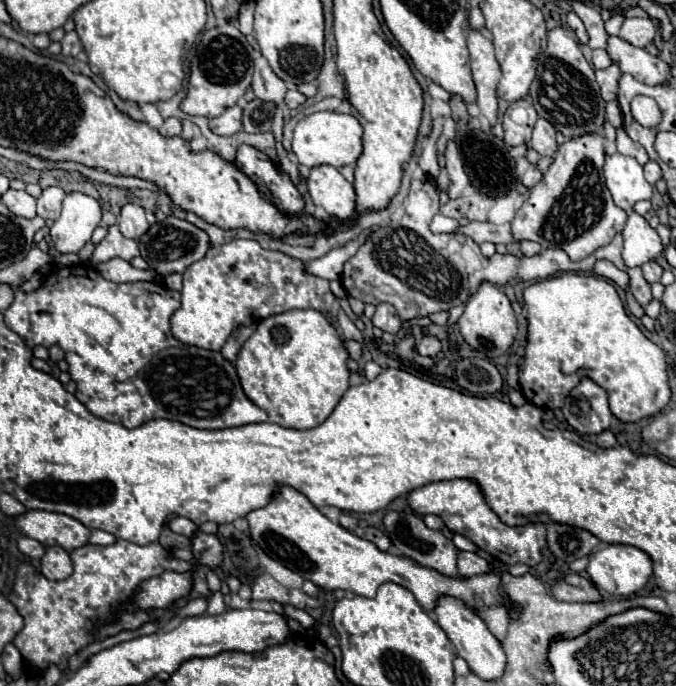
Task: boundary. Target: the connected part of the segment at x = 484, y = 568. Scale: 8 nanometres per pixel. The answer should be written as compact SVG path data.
M460 551L458 555L458 573L460 577L476 577L476 575L484 575L490 571L490 563L482 557L478 557L476 553L466 553Z

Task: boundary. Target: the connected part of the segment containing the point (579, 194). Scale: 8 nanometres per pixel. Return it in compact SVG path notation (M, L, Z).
M590 133L558 147L554 163L512 219L514 241L536 241L544 249L562 249L572 261L580 261L598 247L608 245L622 231L626 213L614 205L602 181L602 139L600 133Z

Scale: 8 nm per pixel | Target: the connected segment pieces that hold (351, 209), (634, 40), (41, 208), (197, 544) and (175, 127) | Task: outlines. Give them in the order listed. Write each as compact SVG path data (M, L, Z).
M320 165L310 169L306 181L314 205L322 207L328 215L342 221L354 217L356 213L356 193L354 187L340 175L338 169L330 165Z
M634 17L634 19L626 19L622 23L622 29L618 33L620 39L632 43L634 47L646 47L648 43L654 41L656 37L656 27L652 23L652 19L648 17Z
M46 187L38 197L38 215L44 219L58 219L66 193L60 187Z
M198 533L192 539L192 551L206 567L218 567L222 563L222 545L216 535Z
M176 117L166 119L166 121L164 121L164 125L160 127L160 133L162 133L164 137L180 135L180 133L182 133L182 123L180 123L180 119L176 119Z

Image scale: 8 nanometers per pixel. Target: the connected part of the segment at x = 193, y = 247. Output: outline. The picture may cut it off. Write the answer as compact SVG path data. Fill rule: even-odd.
M166 217L162 223L156 223L142 239L140 239L140 253L142 257L148 261L148 265L160 273L160 275L170 275L170 273L184 273L184 269L202 259L206 255L210 247L210 241L208 241L208 235L194 227L192 223L184 221L184 219L178 219L178 217Z

